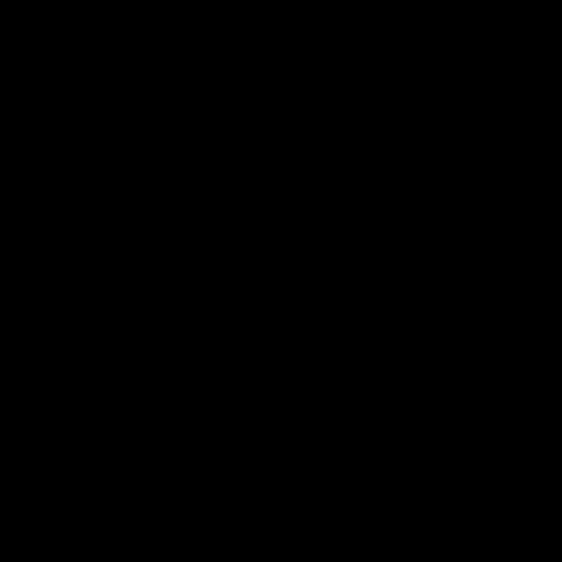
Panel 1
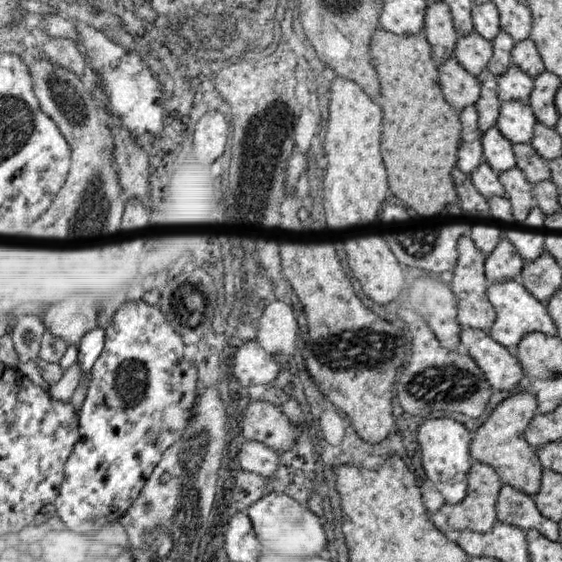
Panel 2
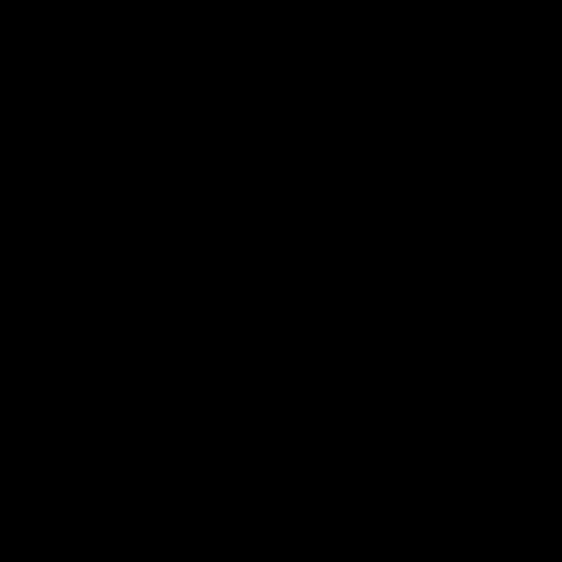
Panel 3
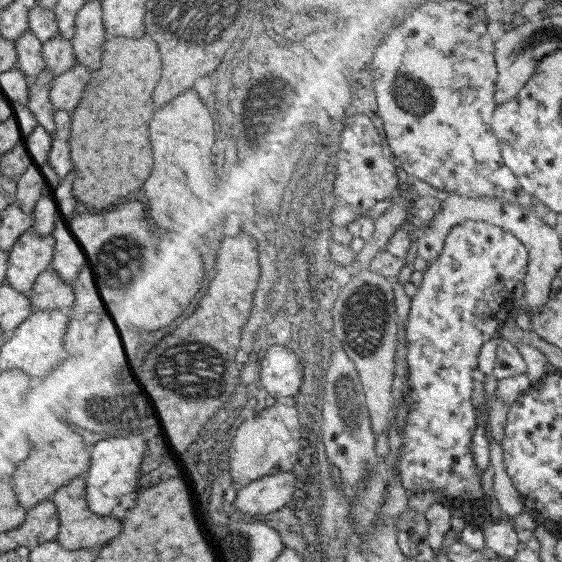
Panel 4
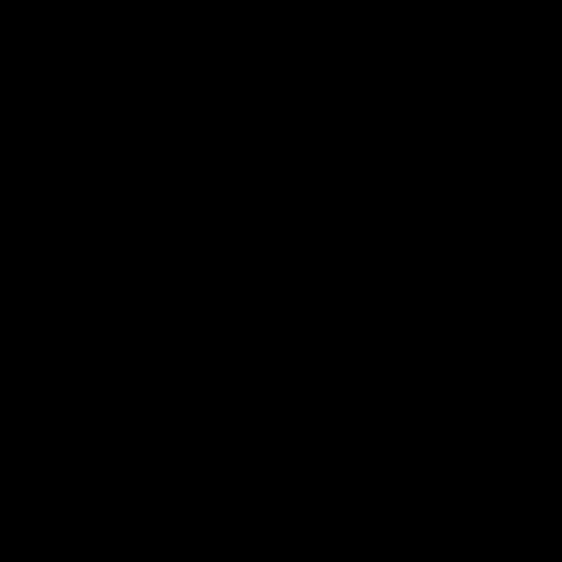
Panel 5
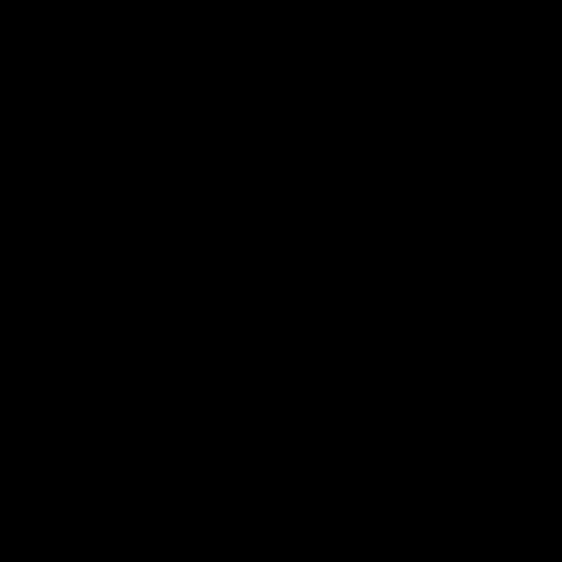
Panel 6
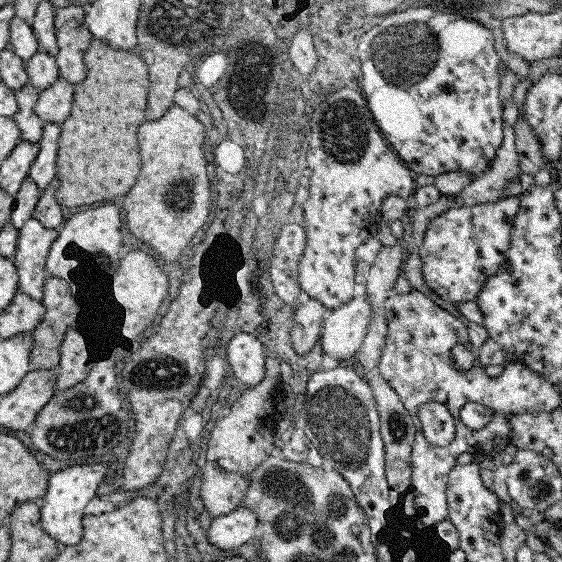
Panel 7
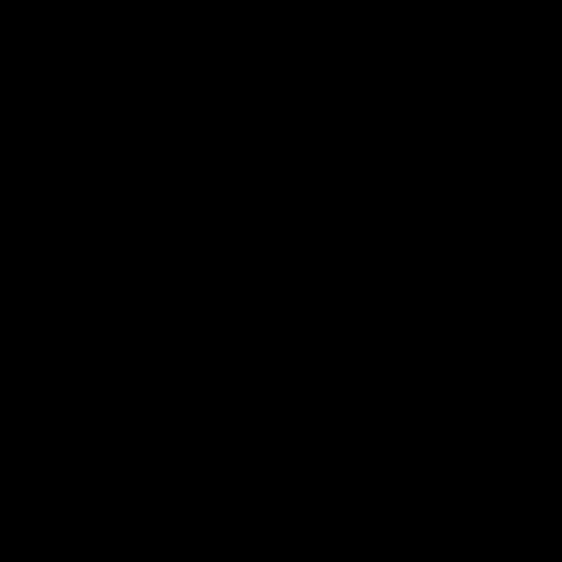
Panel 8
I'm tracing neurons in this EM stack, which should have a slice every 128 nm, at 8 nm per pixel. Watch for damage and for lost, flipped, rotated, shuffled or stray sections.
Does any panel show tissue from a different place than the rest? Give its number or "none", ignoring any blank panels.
none

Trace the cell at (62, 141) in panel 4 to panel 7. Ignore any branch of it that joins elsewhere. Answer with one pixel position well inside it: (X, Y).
(41, 172)

